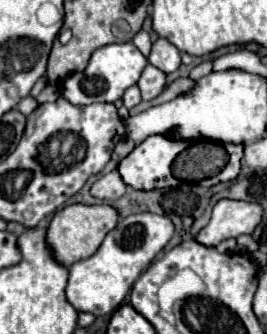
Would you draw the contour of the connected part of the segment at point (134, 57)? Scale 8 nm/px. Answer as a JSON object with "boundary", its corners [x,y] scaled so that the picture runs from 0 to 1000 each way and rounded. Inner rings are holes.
{"boundary":[[[498,126],[468,132],[401,132],[348,156],[333,198],[311,216],[281,216],[221,263],[221,281],[258,299],[266,311],[356,311],[356,305],[431,305],[461,287],[461,275],[513,251],[536,204],[551,192],[551,174],[506,144]]]}

